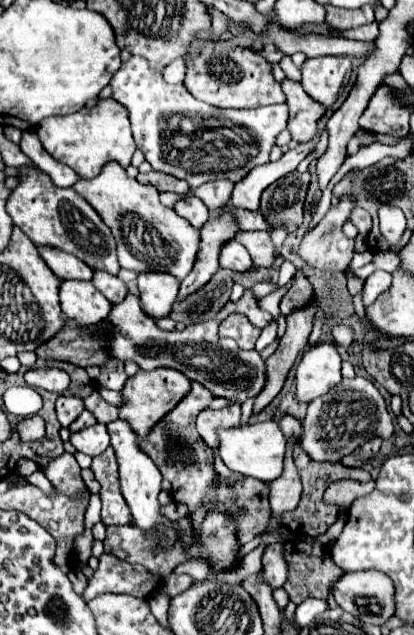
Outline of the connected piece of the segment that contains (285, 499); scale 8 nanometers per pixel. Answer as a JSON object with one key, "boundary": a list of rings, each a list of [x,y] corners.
{"boundary":[[[291,448],[287,450],[285,456],[285,470],[281,478],[273,480],[271,492],[269,492],[269,502],[271,502],[271,522],[263,534],[271,534],[281,526],[281,516],[285,512],[291,512],[301,498],[301,480],[297,474],[297,468],[291,458]]]}

